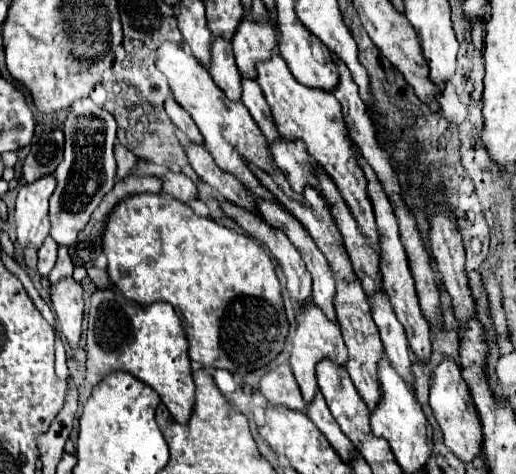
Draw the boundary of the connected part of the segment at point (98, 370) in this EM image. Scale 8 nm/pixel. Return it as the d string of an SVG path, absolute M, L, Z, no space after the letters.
M113 288L107 290L97 290L91 296L91 306L89 306L89 330L87 330L87 374L85 378L95 386L99 384L109 372L113 370L127 370L141 382L149 384L159 396L161 402L169 408L173 418L179 424L185 424L193 412L195 404L195 384L191 378L191 360L187 356L187 338L183 336L185 328L171 304L165 302L155 302L149 306L141 306L133 300L127 300L123 294L119 294Z

